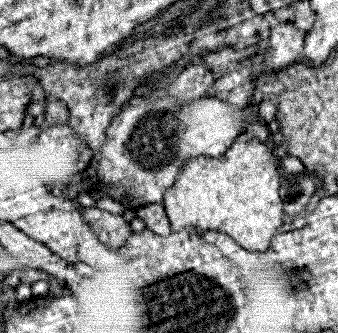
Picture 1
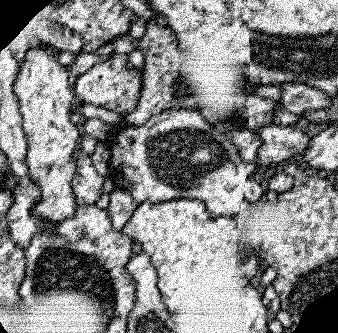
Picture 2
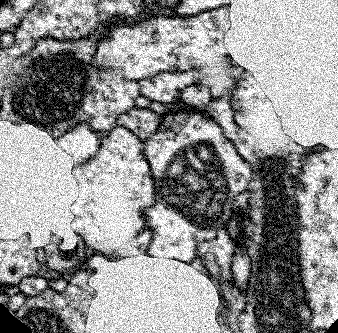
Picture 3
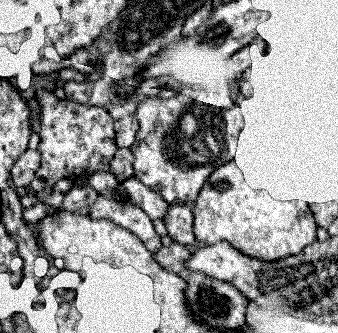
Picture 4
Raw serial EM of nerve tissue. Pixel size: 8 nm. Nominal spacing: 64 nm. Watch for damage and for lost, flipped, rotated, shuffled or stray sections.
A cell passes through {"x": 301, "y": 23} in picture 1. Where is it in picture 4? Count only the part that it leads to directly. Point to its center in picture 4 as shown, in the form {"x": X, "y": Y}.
{"x": 233, "y": 26}

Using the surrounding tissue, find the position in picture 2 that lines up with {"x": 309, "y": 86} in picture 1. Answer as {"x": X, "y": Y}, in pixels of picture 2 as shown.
{"x": 323, "y": 198}

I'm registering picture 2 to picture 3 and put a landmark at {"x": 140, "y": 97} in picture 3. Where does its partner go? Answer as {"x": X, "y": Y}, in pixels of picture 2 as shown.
{"x": 97, "y": 204}

